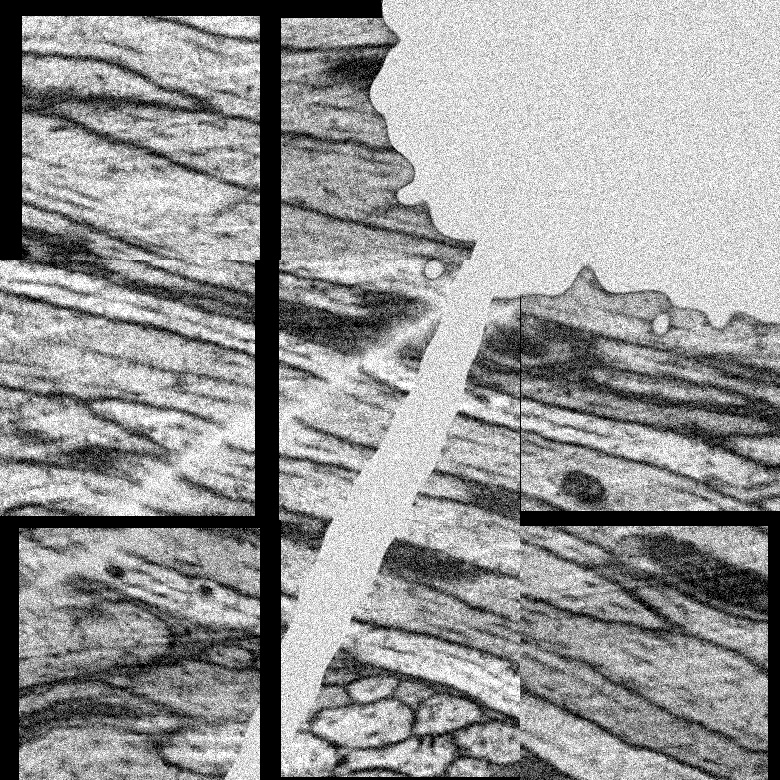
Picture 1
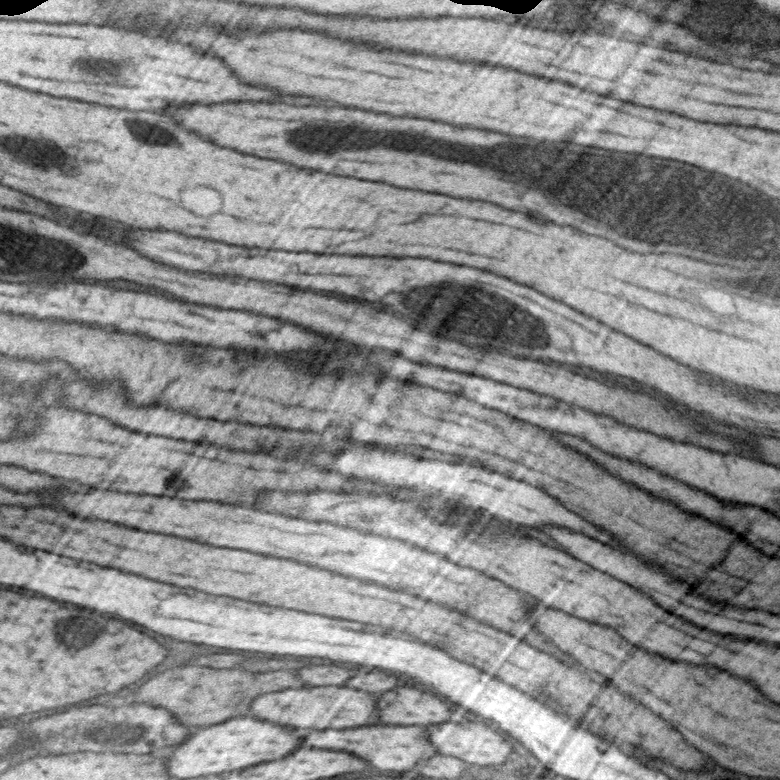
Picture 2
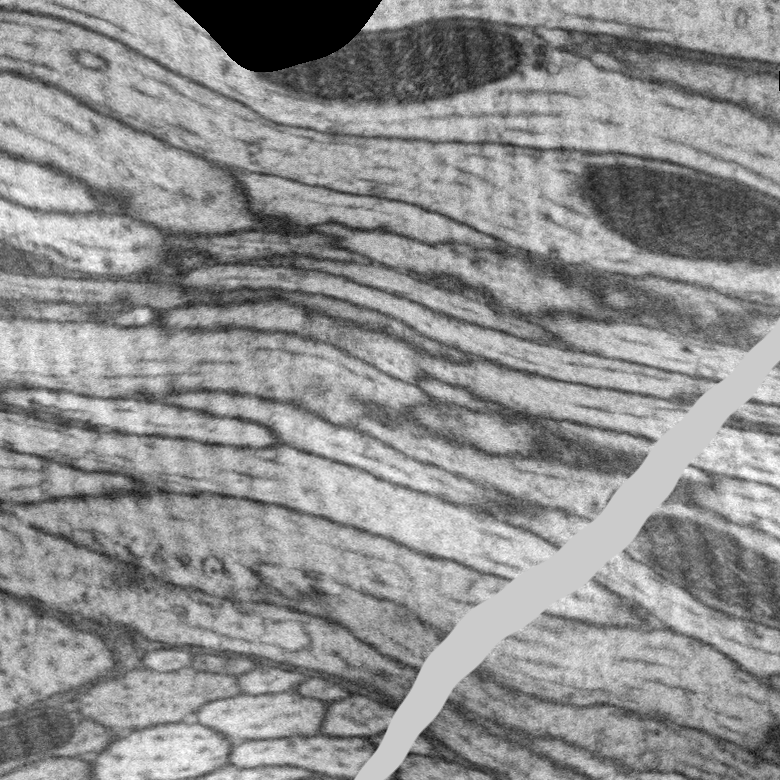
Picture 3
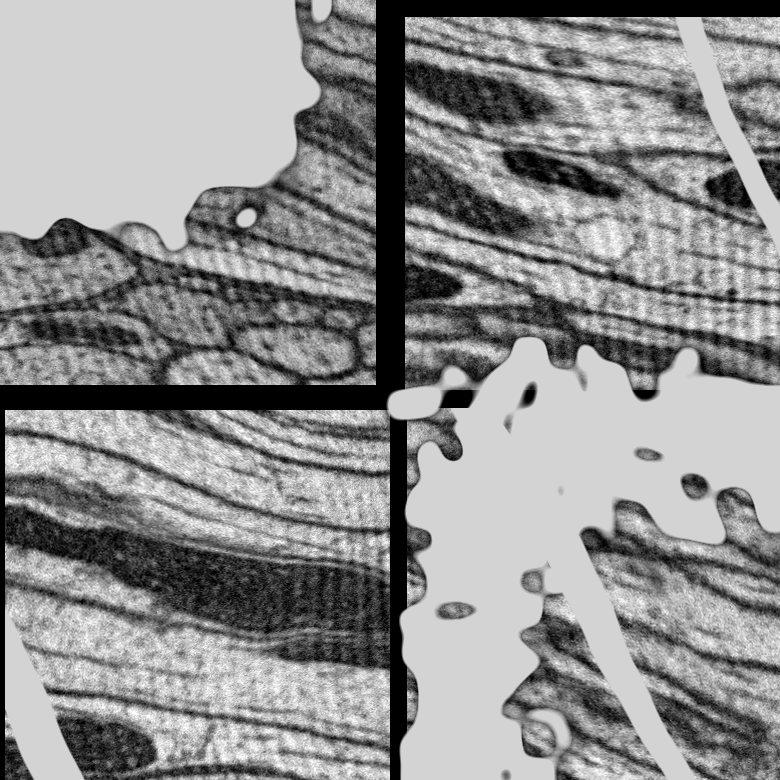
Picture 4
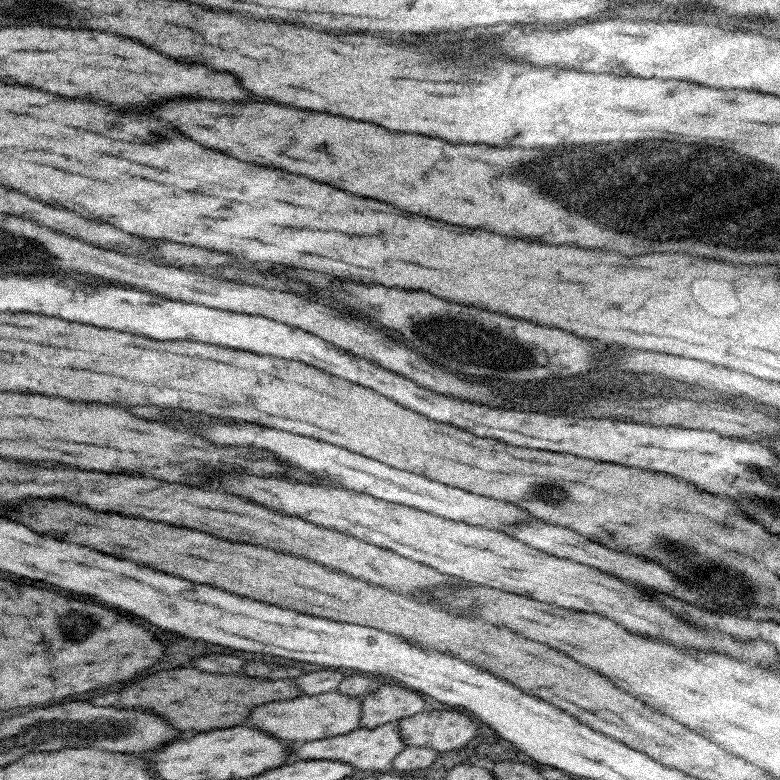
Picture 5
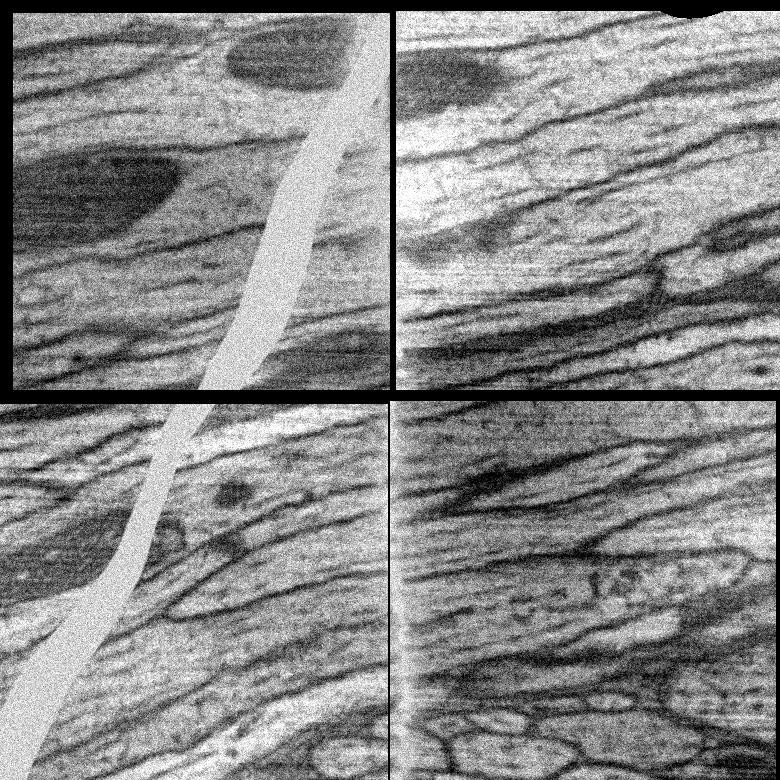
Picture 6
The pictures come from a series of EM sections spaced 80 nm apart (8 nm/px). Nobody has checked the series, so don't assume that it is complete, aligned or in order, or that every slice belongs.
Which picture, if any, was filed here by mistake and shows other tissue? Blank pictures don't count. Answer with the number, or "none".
none

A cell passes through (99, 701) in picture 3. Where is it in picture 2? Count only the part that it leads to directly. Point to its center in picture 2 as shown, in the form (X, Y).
(198, 696)

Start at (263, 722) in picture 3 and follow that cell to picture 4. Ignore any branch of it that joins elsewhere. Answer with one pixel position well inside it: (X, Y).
(303, 353)

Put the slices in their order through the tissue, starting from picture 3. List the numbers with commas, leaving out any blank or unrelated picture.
3, 6, 1, 5, 2, 4

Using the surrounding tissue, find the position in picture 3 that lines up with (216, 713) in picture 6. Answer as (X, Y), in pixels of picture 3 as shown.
(610, 735)

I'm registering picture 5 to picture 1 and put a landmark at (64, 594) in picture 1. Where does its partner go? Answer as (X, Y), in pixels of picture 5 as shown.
(46, 607)

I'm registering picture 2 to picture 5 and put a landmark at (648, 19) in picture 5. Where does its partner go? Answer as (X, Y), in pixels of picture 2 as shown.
(641, 44)

